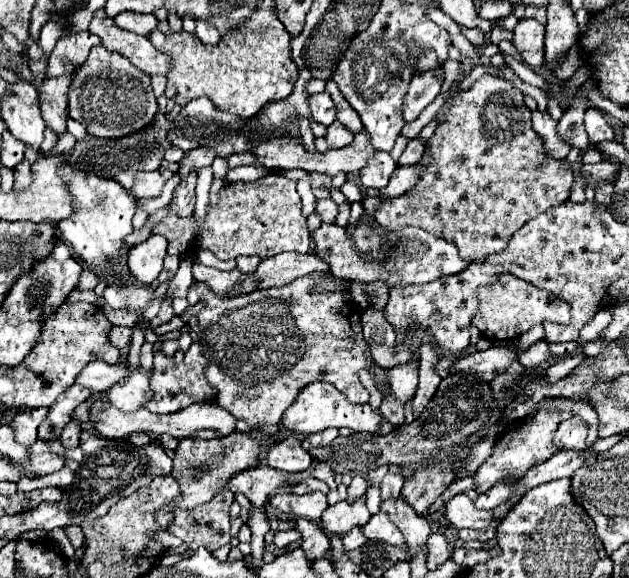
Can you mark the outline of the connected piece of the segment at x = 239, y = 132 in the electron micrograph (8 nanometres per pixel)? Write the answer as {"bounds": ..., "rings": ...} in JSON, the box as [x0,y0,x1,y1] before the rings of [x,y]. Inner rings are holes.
{"bounds":[171,70,327,158],"rings":[[[301,70],[293,92],[285,100],[269,102],[269,106],[265,106],[265,110],[261,110],[261,114],[255,114],[249,120],[243,120],[243,118],[237,118],[237,116],[231,116],[227,112],[221,112],[221,110],[213,108],[211,100],[205,100],[205,98],[191,100],[187,106],[183,106],[183,110],[173,120],[175,128],[171,130],[171,142],[173,142],[173,146],[177,146],[177,148],[181,148],[185,152],[193,150],[197,146],[209,146],[211,150],[215,150],[215,156],[229,158],[231,154],[247,152],[251,142],[259,142],[259,140],[273,138],[273,136],[289,136],[291,130],[297,128],[297,120],[299,118],[307,118],[309,124],[311,124],[313,136],[321,138],[321,136],[327,134],[327,126],[321,126],[321,124],[313,122],[313,116],[309,114],[309,98],[311,98],[311,94],[305,88],[309,80],[311,80],[309,70]]]}

